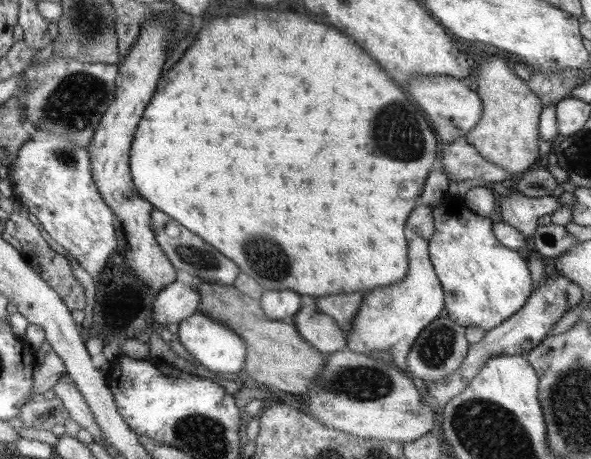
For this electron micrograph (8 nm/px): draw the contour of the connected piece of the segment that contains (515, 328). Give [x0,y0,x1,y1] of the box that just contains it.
[423,267,568,413]

